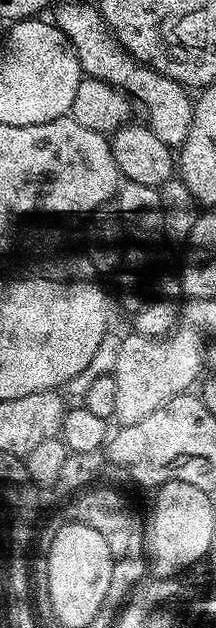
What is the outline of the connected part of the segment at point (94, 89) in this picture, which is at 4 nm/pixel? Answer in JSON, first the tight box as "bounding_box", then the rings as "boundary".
{"bounding_box":[70,75,178,189],"boundary":[[[84,75],[78,83],[70,115],[75,121],[82,123],[82,127],[90,127],[90,131],[111,135],[114,163],[118,163],[118,171],[124,181],[142,183],[145,187],[159,189],[173,180],[178,169],[177,154],[173,146],[162,143],[162,139],[158,139],[158,135],[154,135],[154,131],[150,131],[144,123],[124,125],[113,135],[112,132],[128,117],[128,105],[130,106],[129,98],[117,86],[108,85],[99,77]]]}

